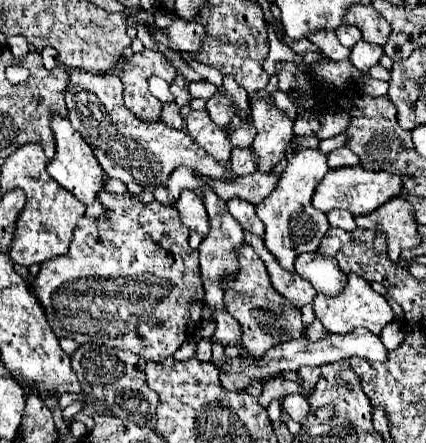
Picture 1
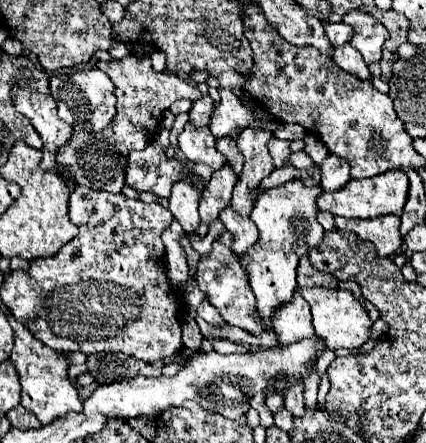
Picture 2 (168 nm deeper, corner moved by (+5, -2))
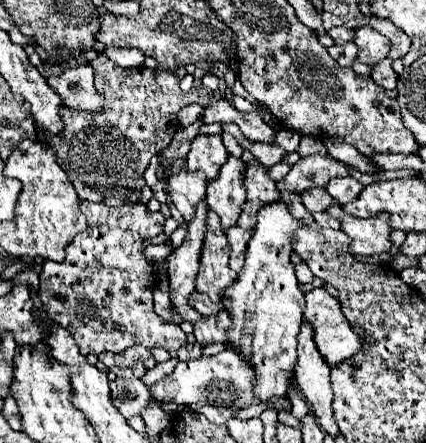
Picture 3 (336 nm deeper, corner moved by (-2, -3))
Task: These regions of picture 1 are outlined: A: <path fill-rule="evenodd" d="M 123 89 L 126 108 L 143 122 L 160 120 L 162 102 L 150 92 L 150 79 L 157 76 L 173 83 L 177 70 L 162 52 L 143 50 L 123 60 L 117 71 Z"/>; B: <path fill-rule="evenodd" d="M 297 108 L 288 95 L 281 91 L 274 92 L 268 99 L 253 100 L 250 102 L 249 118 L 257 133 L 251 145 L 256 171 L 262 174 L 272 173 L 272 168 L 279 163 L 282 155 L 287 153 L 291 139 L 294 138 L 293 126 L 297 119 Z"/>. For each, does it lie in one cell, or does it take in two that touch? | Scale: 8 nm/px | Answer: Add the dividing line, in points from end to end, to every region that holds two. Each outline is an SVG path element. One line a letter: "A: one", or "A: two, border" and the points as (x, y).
A: one
B: two, border (272, 96), (272, 103), (293, 121)

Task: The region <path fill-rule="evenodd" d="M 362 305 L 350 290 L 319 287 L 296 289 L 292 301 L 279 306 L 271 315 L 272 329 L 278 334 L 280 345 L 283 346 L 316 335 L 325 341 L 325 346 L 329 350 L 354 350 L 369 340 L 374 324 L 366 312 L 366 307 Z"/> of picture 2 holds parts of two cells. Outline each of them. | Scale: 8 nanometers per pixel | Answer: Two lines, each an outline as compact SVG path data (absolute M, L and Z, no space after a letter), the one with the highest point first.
M315 287L302 288L299 289L299 292L310 306L315 335L325 341L327 349L335 351L339 348L348 348L348 350L354 350L369 340L374 322L366 312L366 307L362 306L360 300L355 298L350 290Z
M299 289L295 290L292 301L279 306L271 315L271 321L272 329L278 334L280 345L283 346L315 335L310 306L301 297Z

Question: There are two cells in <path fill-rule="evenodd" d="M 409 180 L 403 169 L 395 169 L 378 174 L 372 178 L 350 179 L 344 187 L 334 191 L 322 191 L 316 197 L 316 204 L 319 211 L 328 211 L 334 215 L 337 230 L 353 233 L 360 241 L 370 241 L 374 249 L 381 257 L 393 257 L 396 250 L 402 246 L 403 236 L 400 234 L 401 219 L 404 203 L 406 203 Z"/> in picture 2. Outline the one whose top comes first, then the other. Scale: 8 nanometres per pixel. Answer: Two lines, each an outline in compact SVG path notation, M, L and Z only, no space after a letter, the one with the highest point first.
M395 169L378 174L372 178L350 179L344 187L334 191L322 191L316 197L319 211L328 211L333 215L353 219L376 218L376 216L400 216L406 203L409 180L403 169Z
M395 214L376 218L353 219L334 215L337 230L353 233L360 241L370 241L381 257L393 257L402 246L401 219Z

